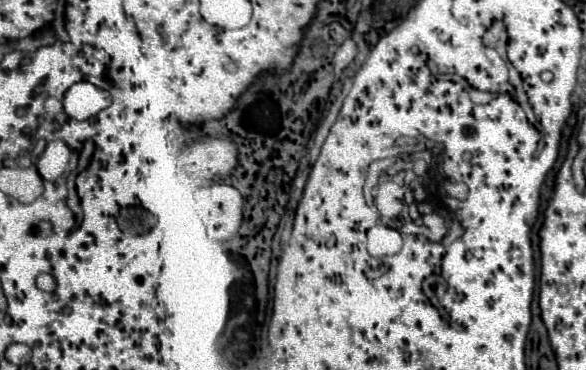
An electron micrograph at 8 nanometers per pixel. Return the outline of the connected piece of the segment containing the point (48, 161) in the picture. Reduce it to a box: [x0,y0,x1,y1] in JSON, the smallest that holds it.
[37,140,69,180]

